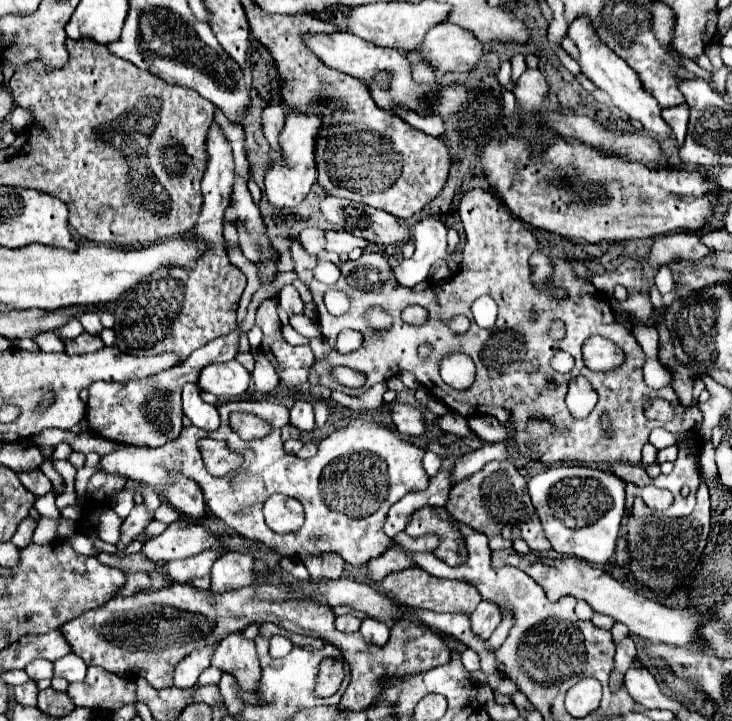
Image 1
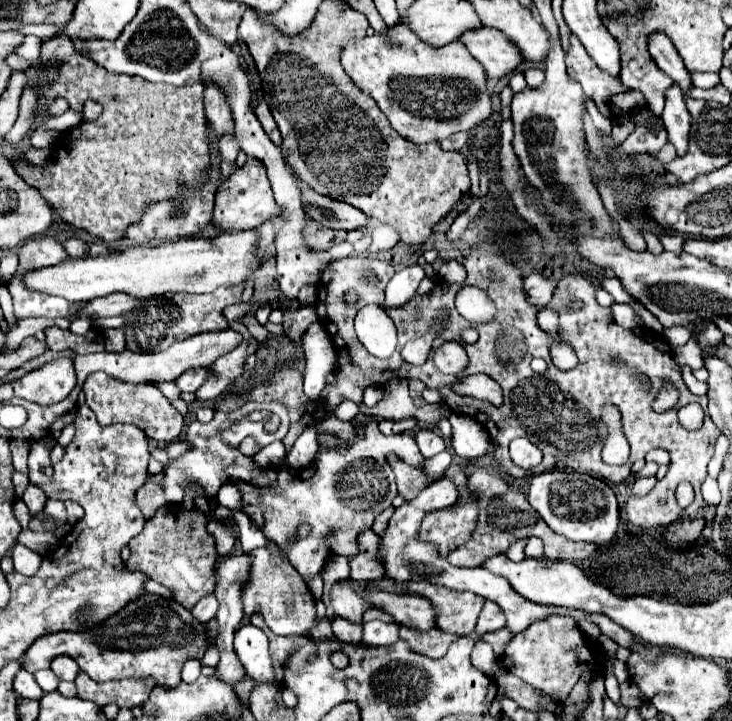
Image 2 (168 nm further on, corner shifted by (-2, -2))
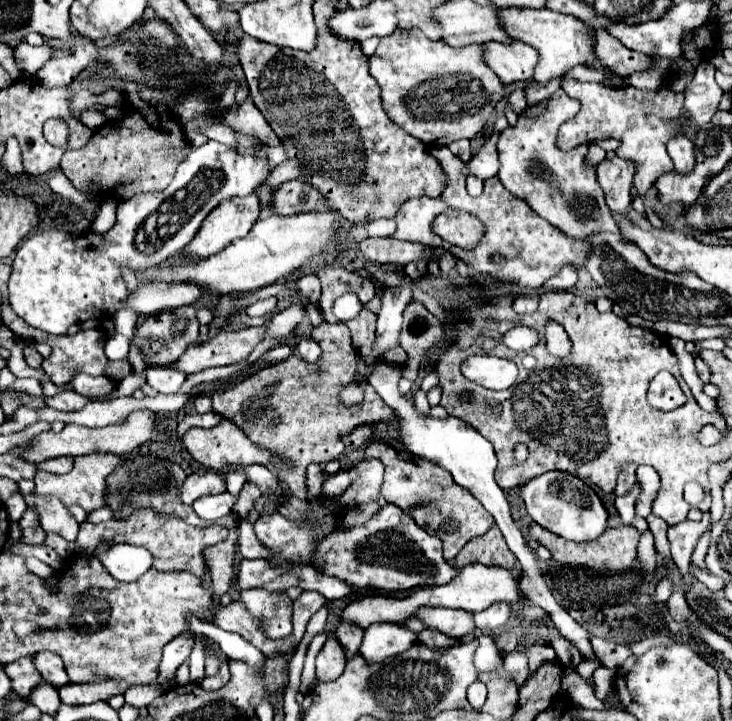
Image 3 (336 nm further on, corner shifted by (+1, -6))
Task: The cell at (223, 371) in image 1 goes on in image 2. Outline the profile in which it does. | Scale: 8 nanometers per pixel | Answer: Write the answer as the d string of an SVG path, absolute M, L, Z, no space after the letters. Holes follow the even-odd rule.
M190 369L190 371L186 371L184 375L180 375L178 379L174 379L174 383L176 383L176 387L178 387L180 391L190 391L190 393L194 393L194 391L202 385L202 381L204 381L206 377L210 377L208 369Z

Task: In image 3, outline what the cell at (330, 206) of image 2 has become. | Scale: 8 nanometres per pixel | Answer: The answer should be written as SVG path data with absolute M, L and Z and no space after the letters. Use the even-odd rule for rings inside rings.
M295 179L283 183L275 191L271 211L279 215L297 215L315 211L319 205L327 205L323 195L319 195L319 191L313 189L309 183Z

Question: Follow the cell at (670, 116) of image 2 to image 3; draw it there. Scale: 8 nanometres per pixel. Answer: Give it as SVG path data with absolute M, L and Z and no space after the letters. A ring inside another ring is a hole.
M683 133L675 135L675 137L667 143L667 153L669 153L669 157L671 157L673 163L675 163L675 171L679 171L679 173L689 173L689 171L693 169L693 165L695 165L693 141L691 141L687 135L683 135Z

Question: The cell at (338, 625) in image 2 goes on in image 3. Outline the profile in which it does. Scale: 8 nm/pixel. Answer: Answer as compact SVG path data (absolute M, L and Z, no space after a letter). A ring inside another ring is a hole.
M329 637L317 655L317 677L321 681L335 681L347 665L343 647L339 647L335 637Z

